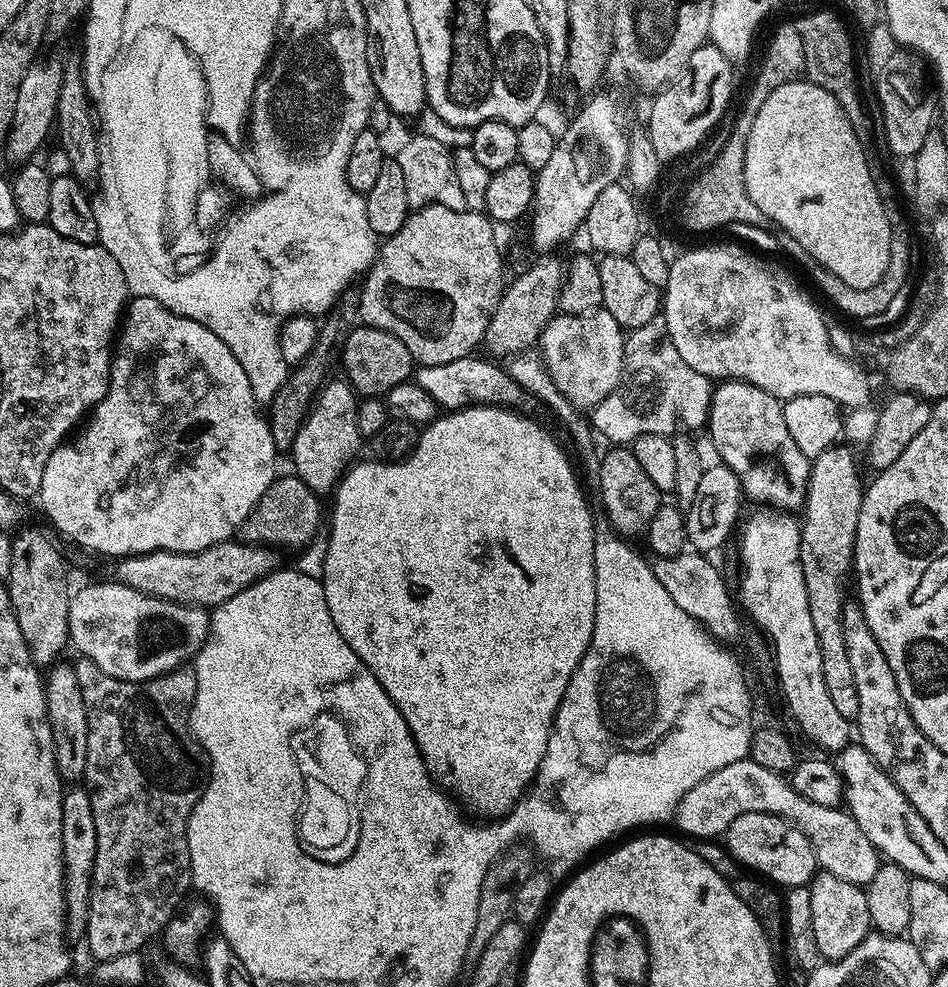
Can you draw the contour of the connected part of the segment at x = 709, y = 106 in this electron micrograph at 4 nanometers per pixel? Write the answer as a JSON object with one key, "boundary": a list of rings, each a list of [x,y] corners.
{"boundary":[[[705,42],[690,54],[690,62],[686,62],[682,71],[653,95],[656,97],[648,112],[646,134],[650,138],[650,146],[654,146],[654,154],[658,154],[662,162],[676,160],[694,151],[723,118],[728,99],[732,96],[732,68],[733,61],[728,60],[722,50]]]}

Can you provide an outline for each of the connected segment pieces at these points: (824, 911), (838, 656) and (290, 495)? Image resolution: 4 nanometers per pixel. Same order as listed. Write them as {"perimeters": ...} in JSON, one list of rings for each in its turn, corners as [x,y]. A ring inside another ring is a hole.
{"perimeters":[[[[827,870],[817,871],[810,881],[810,906],[814,918],[816,946],[821,957],[839,958],[860,944],[861,941],[869,939],[870,931],[868,932],[868,928],[873,927],[873,920],[868,905],[868,893],[861,885],[850,882],[846,878]]],[[[833,446],[811,461],[808,473],[808,493],[802,505],[802,523],[800,526],[800,565],[804,571],[806,594],[810,602],[810,619],[814,621],[814,630],[818,634],[818,646],[822,650],[822,678],[826,678],[826,691],[834,701],[836,709],[843,716],[854,718],[858,714],[858,685],[854,682],[854,673],[850,667],[850,657],[846,654],[846,638],[844,637],[844,579],[849,579],[850,569],[854,564],[856,551],[856,527],[858,514],[864,501],[865,485],[862,472],[850,472],[842,468],[846,464],[846,454],[853,449],[848,446]]],[[[295,474],[277,475],[276,479],[262,494],[262,498],[252,507],[252,512],[242,525],[243,539],[248,542],[259,542],[265,546],[285,544],[296,548],[304,544],[316,532],[320,524],[321,497],[302,482]]]]}

